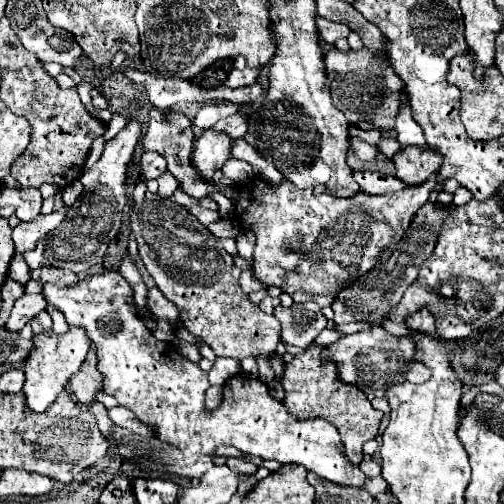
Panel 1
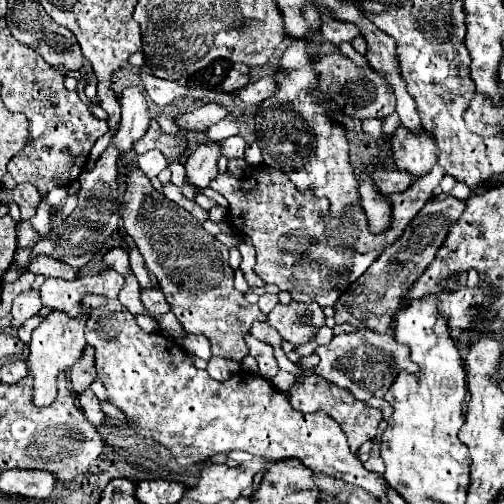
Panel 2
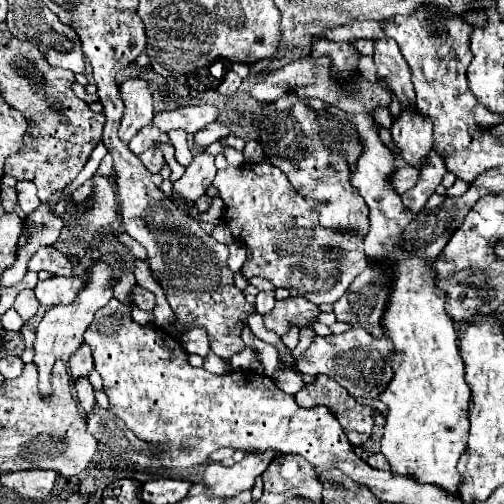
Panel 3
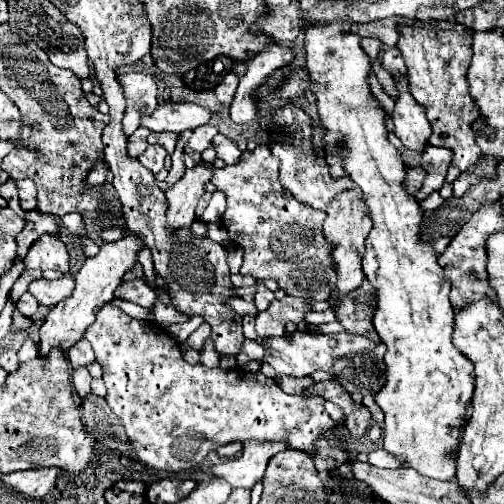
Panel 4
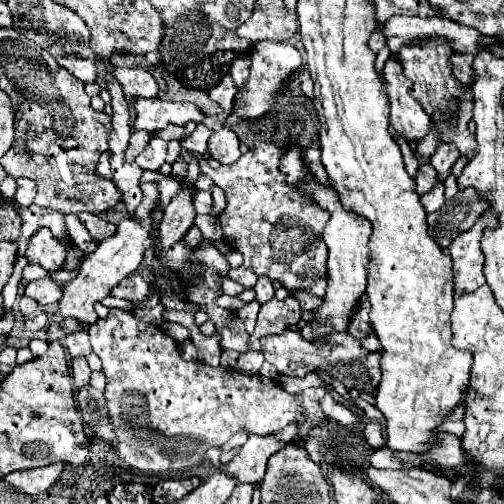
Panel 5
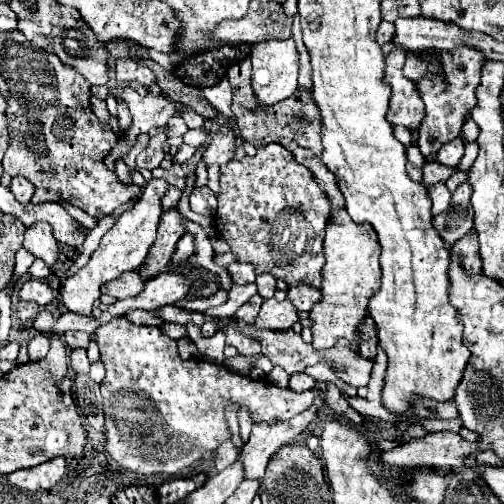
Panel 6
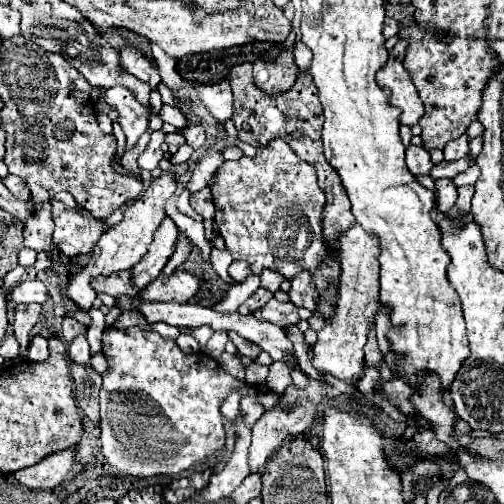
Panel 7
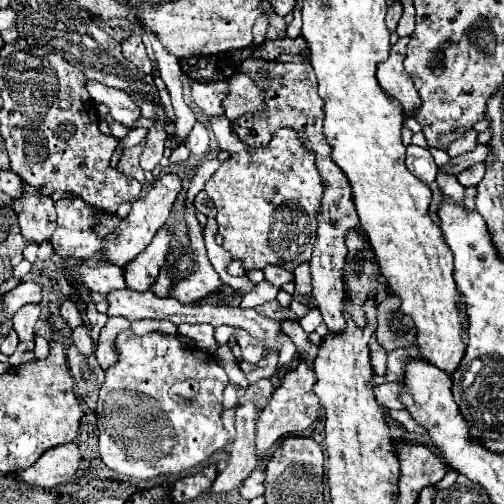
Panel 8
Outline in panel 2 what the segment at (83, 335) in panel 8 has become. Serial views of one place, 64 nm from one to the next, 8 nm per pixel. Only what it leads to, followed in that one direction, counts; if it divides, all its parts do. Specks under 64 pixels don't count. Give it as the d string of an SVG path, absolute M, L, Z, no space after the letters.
M86 388L86 390L80 394L80 406L84 408L84 414L86 414L86 418L90 420L90 424L94 424L94 426L102 424L104 412L102 412L102 408L100 408L98 398L94 396L94 392L92 392L90 388Z

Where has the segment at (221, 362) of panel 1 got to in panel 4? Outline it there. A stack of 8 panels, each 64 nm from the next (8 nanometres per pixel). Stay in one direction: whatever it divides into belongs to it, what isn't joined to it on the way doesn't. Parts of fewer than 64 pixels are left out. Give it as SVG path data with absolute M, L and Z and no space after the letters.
M208 338L200 350L200 364L208 366L208 368L216 368L218 366L218 360L220 360L220 354L216 352L214 348L214 340Z

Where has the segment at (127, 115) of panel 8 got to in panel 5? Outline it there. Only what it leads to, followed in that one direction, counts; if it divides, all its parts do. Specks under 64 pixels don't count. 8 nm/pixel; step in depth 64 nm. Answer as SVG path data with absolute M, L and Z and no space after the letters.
M134 98L134 130L164 130L168 122L184 126L186 122L202 122L204 114L194 104L178 104L160 98Z

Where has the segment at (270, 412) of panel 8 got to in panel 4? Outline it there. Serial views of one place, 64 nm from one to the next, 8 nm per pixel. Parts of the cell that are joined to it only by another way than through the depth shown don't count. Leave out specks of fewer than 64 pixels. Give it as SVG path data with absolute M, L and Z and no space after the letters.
M250 440L244 444L240 458L216 464L210 468L210 472L232 484L232 488L252 488L256 482L262 480L268 460L284 448L286 448L284 442Z

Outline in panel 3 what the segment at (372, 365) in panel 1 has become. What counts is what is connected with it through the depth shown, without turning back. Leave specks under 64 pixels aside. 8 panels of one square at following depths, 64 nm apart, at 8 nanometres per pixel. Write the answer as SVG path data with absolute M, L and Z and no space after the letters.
M348 330L344 334L314 336L312 344L300 356L292 356L292 364L278 360L278 370L292 370L298 374L326 374L344 386L354 398L378 398L392 378L392 368L388 354L392 352L392 342L382 336L374 338L364 330Z

